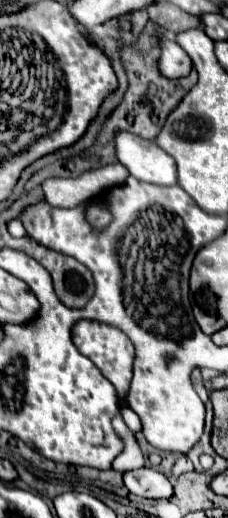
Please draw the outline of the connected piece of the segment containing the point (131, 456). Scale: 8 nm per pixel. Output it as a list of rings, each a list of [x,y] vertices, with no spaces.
[[[116,414],[116,418],[112,420],[112,426],[114,426],[116,434],[120,434],[120,438],[124,438],[124,450],[122,450],[122,454],[116,456],[116,460],[112,462],[112,468],[118,470],[118,472],[126,472],[126,470],[132,470],[132,468],[142,468],[144,466],[144,456],[142,456],[142,452],[136,444],[134,434],[126,428],[120,414]]]

